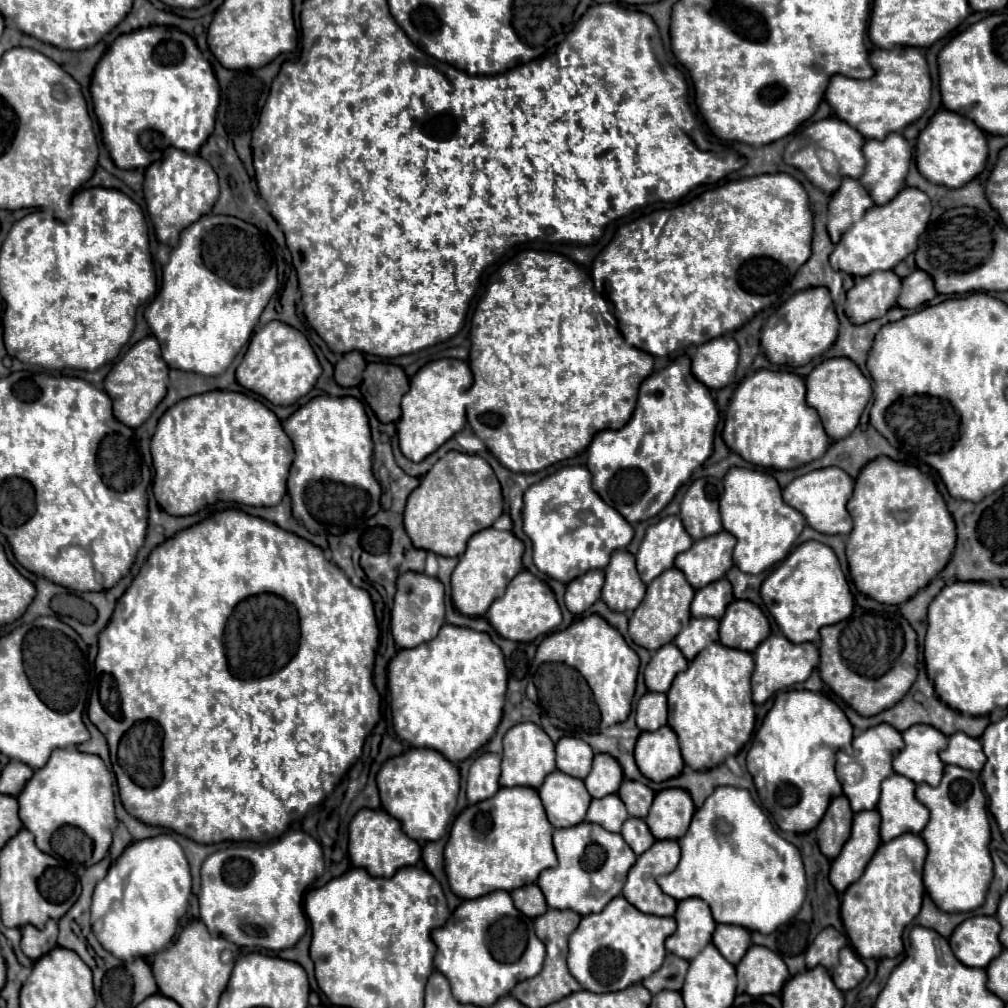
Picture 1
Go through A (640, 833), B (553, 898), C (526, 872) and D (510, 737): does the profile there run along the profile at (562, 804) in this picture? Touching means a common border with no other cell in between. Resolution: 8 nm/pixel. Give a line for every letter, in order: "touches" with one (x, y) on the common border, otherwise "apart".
A: apart
B: touches (569, 826)
C: touches (544, 809)
D: touches (545, 778)

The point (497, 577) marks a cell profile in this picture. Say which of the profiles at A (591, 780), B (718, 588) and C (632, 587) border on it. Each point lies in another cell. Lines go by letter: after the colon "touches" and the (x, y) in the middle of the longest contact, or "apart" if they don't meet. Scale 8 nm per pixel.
A: apart
B: apart
C: apart

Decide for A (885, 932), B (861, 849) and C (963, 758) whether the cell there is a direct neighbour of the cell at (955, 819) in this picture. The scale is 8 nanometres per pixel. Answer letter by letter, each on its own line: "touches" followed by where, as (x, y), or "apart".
A: touches (923, 862)
B: apart
C: touches (962, 767)

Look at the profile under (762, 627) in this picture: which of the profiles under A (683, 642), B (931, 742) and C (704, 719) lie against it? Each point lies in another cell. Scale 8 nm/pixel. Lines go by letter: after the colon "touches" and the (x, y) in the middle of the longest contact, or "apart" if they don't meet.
A: touches (718, 631)
B: apart
C: touches (735, 648)

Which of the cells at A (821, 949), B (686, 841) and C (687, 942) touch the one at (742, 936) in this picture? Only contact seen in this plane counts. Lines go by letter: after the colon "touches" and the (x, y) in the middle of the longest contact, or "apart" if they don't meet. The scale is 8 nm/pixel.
A: apart
B: touches (735, 925)
C: touches (713, 932)

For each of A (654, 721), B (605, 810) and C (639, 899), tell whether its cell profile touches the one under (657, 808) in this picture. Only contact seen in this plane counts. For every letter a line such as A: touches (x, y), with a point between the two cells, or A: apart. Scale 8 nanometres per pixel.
A: apart
B: apart
C: touches (667, 838)

